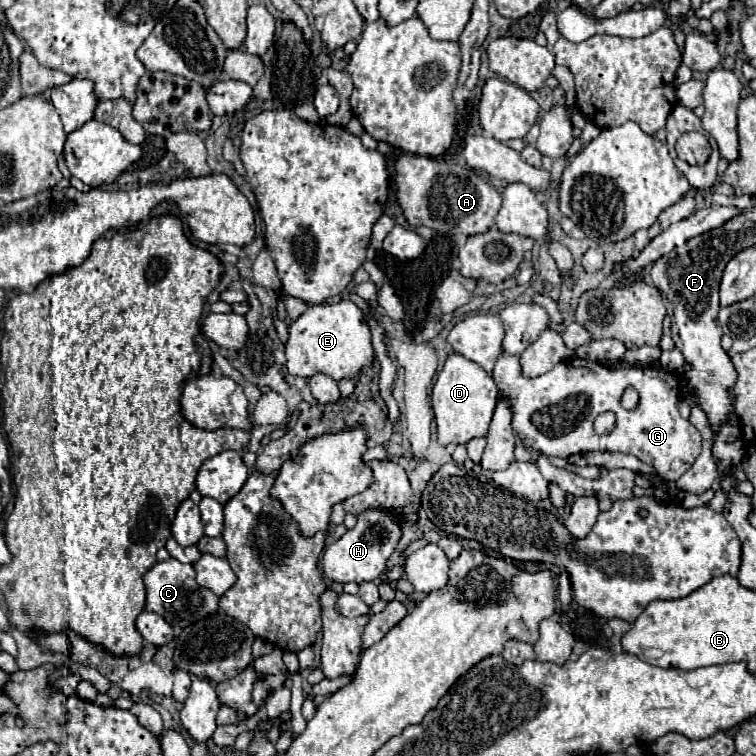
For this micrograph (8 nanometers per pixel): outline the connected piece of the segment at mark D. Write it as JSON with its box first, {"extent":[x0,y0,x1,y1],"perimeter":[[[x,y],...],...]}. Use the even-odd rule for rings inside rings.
{"extent":[431,352,499,444],"perimeter":[[[453,352],[447,356],[443,370],[437,376],[437,382],[431,392],[431,406],[435,412],[437,440],[439,444],[465,444],[471,438],[485,436],[499,402],[499,388],[491,374],[479,368],[475,362]]]}

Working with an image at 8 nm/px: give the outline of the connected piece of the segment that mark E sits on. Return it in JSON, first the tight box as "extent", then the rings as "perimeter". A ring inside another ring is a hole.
{"extent":[287,300,375,380],"perimeter":[[[341,300],[329,306],[311,306],[289,328],[287,340],[287,370],[293,376],[311,378],[315,374],[327,374],[333,380],[355,378],[365,374],[375,360],[371,346],[371,332],[365,322],[365,314],[351,300]]]}

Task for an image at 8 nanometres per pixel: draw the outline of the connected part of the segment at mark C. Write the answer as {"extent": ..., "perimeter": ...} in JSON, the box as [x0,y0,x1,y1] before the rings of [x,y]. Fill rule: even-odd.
{"extent":[145,558,219,630],"perimeter":[[[169,558],[165,562],[157,562],[145,576],[147,586],[147,604],[145,608],[163,616],[175,630],[187,628],[195,624],[197,620],[203,620],[211,614],[219,612],[219,596],[215,596],[211,590],[203,588],[195,580],[195,570],[191,564],[183,564],[175,558]]]}

